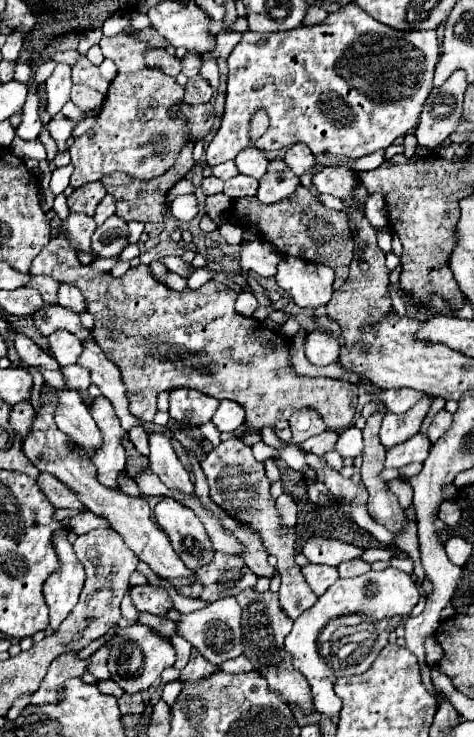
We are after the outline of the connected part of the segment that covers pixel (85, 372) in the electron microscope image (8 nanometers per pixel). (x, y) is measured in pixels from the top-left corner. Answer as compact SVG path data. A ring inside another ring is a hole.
M74 364L74 366L66 366L66 368L62 368L64 372L64 380L66 380L66 388L68 390L76 390L76 392L84 392L84 390L88 390L88 386L92 384L92 380L90 380L90 370L88 368L82 368L82 366L78 366L78 364Z

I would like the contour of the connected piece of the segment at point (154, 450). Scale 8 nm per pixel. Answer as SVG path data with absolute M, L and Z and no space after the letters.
M150 432L150 470L158 474L158 478L170 486L178 488L180 492L194 492L194 484L190 474L184 470L182 462L178 460L170 438L162 432Z

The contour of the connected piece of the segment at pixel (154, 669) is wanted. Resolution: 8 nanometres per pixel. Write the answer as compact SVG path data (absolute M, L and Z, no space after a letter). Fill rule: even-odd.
M134 624L128 628L116 628L116 636L110 640L110 654L108 654L108 668L112 680L122 686L124 692L136 694L150 688L162 674L162 670L174 666L176 652L174 648L152 634L152 630L144 624Z

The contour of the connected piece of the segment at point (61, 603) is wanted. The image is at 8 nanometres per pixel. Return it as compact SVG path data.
M60 528L54 534L54 548L60 556L62 566L44 584L44 598L46 598L46 604L50 608L52 630L58 630L62 620L76 606L78 596L82 592L82 586L84 586L84 580L86 580L84 566L76 558L72 544L66 540L66 534L68 534L66 528Z

